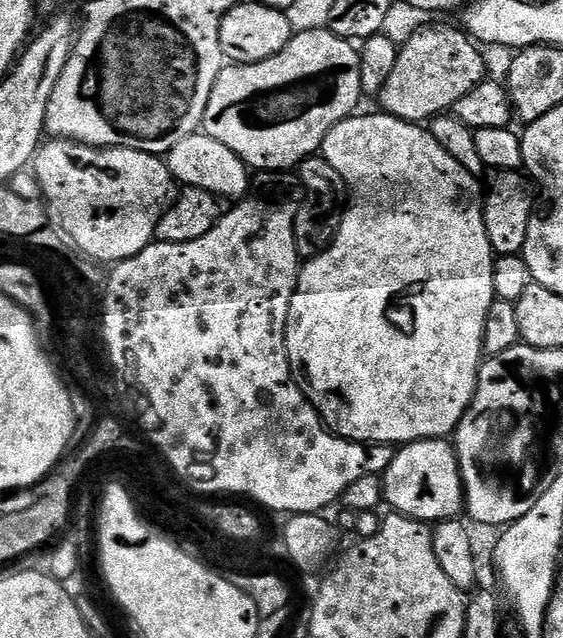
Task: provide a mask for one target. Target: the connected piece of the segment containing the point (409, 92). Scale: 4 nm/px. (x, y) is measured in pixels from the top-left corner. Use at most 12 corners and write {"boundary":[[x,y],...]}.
{"boundary":[[429,26],[398,49],[380,109],[425,124],[486,81],[464,29]]}

